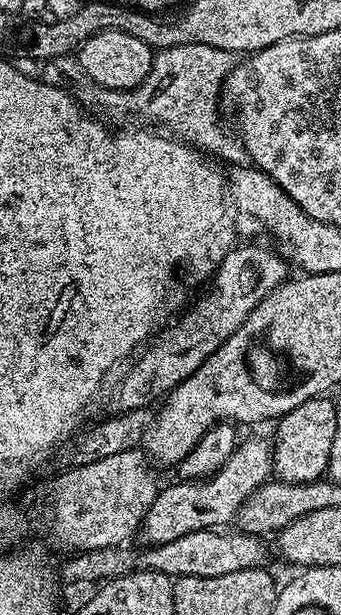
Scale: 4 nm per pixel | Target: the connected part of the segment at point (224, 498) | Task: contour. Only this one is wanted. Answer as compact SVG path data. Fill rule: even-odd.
M252 438L249 442L241 441L236 451L222 464L218 473L210 478L199 480L176 480L173 486L159 491L146 512L144 521L140 523L139 533L144 534L145 543L161 546L170 540L178 540L178 536L186 536L195 530L211 530L224 528L235 519L247 498L257 490L263 482L273 477L272 447L260 438Z

